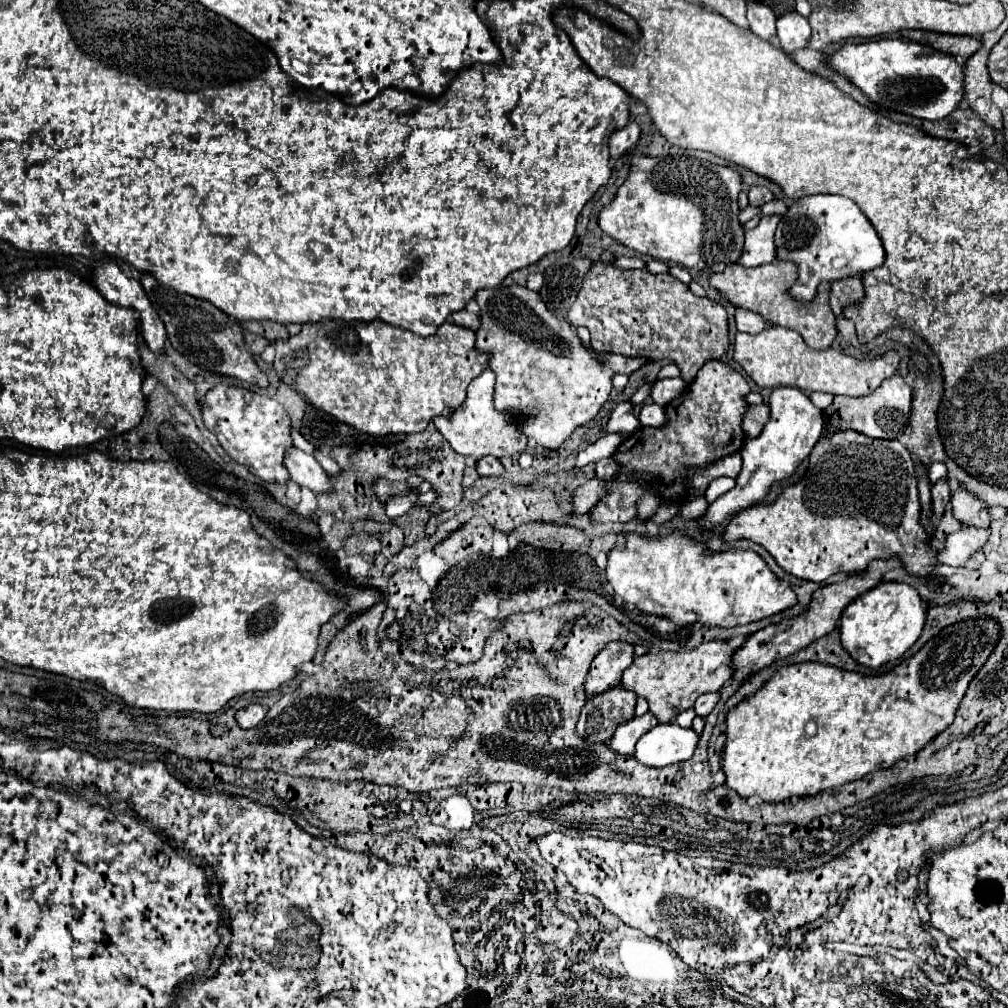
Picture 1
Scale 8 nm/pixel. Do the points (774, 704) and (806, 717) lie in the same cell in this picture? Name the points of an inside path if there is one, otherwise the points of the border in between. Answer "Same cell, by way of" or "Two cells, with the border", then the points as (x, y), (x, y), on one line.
Same cell, by way of (790, 710)

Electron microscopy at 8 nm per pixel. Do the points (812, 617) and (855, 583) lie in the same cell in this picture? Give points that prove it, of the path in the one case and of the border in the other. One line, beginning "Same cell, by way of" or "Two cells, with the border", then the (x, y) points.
Same cell, by way of (832, 600)

